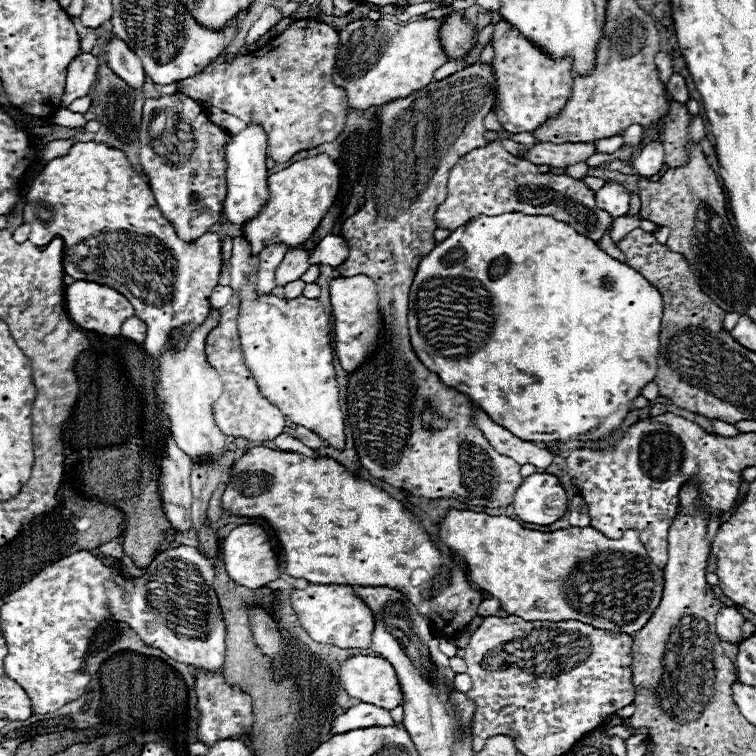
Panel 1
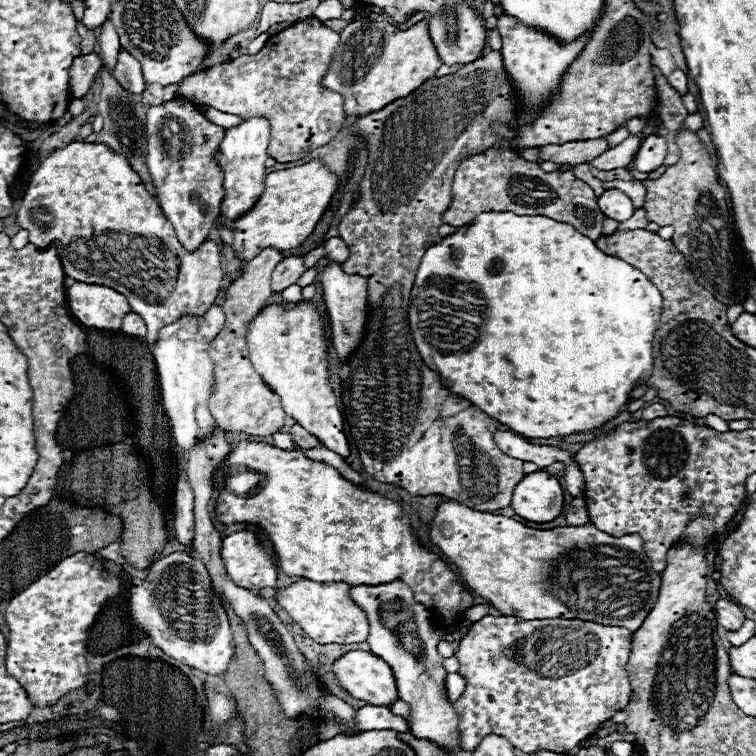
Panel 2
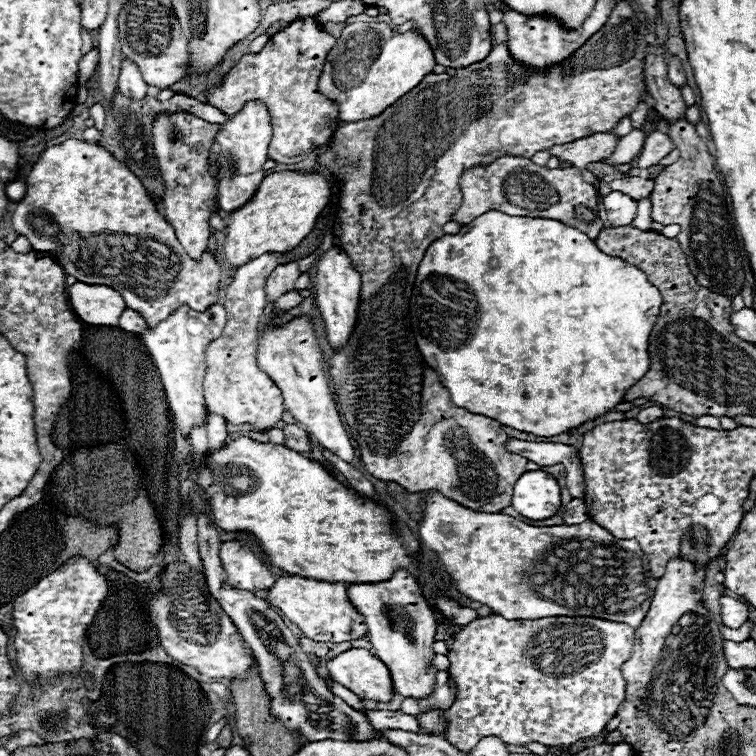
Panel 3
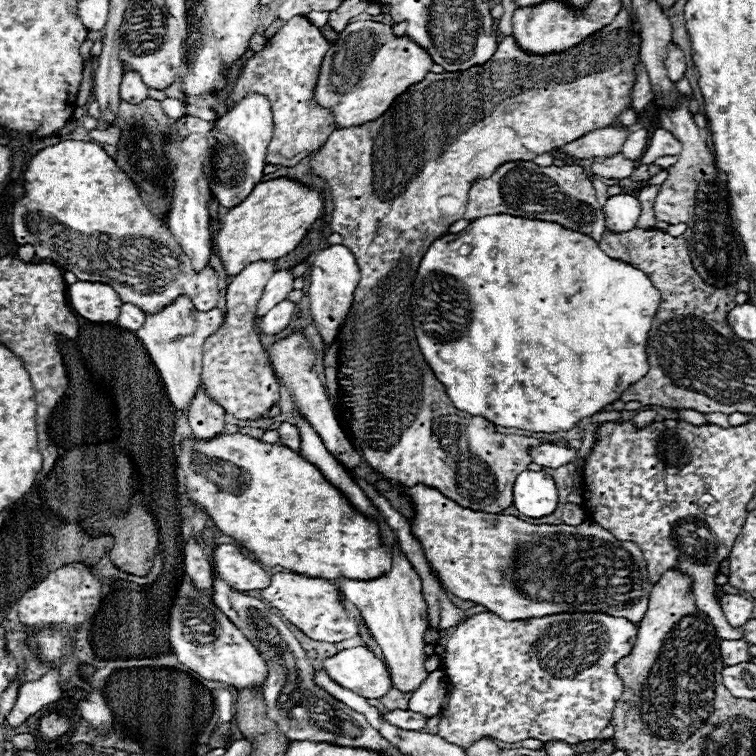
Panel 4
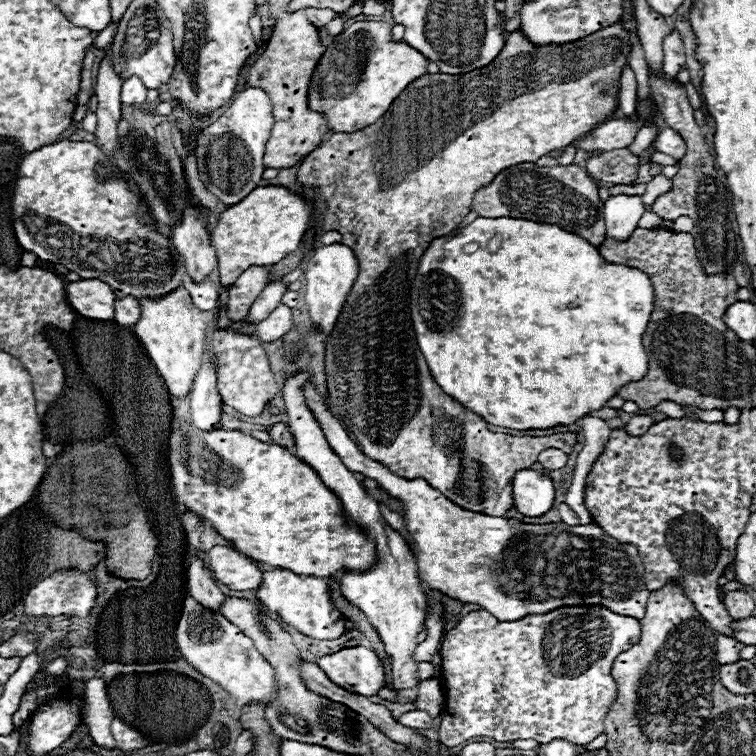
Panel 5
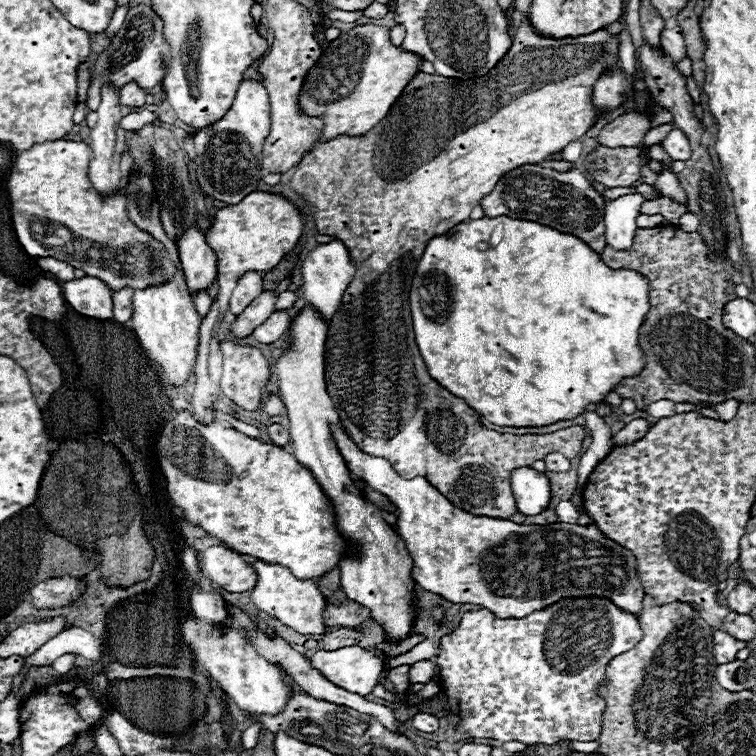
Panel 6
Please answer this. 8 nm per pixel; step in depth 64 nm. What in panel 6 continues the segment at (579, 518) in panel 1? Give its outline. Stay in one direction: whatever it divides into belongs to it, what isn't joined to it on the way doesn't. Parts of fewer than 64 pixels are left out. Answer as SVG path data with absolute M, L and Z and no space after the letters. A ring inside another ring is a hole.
M560 502L560 504L556 506L556 516L560 518L560 522L576 524L578 518L580 518L580 512L578 512L578 508L576 508L572 502Z

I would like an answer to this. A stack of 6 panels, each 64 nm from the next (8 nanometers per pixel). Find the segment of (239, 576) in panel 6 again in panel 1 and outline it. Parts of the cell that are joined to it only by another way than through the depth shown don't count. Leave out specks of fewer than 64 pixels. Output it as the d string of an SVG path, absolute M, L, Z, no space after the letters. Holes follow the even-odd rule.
M242 524L234 528L222 544L222 556L228 576L246 588L262 588L274 580L278 580L282 570L282 560L278 558L278 548L270 542L270 534L262 526Z

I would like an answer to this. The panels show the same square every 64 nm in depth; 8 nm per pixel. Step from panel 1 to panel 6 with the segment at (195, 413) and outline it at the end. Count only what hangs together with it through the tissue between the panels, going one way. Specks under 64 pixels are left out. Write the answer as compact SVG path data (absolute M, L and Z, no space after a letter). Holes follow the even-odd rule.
M154 234L154 238L164 244L166 252L170 254L170 258L176 266L176 272L174 272L172 280L168 280L168 282L162 282L158 286L148 286L144 290L134 290L134 296L132 296L134 312L132 312L130 326L136 332L140 344L150 352L150 358L162 366L162 372L166 374L166 378L172 384L182 386L196 362L198 328L200 328L202 318L198 316L194 302L190 298L190 292L186 288L175 243L162 234Z

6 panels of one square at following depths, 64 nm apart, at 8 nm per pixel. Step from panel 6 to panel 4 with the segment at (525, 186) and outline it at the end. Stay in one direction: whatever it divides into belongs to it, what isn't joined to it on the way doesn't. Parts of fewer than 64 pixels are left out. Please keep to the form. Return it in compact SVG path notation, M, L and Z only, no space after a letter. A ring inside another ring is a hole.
M508 162L502 164L488 180L478 180L468 192L464 218L476 220L488 214L510 214L528 220L556 222L568 230L582 232L592 240L604 234L604 212L596 200L596 190L582 166L536 166L534 162Z

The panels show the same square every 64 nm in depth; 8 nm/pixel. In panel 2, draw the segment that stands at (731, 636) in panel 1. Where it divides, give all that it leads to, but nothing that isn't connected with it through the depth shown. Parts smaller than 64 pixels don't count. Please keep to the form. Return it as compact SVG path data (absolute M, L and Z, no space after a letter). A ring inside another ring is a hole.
M718 600L716 610L718 610L718 624L726 630L736 632L742 626L742 622L746 620L744 612L742 612L742 606L732 602L732 600Z

